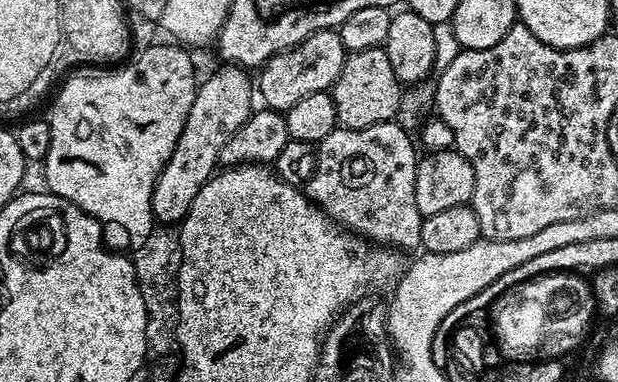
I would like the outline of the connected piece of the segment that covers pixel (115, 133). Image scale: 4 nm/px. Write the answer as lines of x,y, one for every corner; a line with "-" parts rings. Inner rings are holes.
183,45
171,46
175,47
147,47
139,56
137,56
138,54
134,56
134,59
136,58
135,63
128,62
126,65
119,65
114,69
83,69
80,75
69,76
64,81
63,88
56,93
55,104
51,107
51,115
49,114
51,140
49,141
49,153
41,167
41,170
47,174
46,190
67,198
85,213
89,213
94,219
99,220
100,223
104,225
112,223
113,226
120,227
129,238
135,239
134,241
147,239
152,233
153,224
156,222
155,214
151,211
151,198
153,197
155,182
165,169
165,165
177,145
177,137
181,137
181,129
185,129
185,121
189,117
189,109
193,109
197,90
195,63
191,60
192,52

